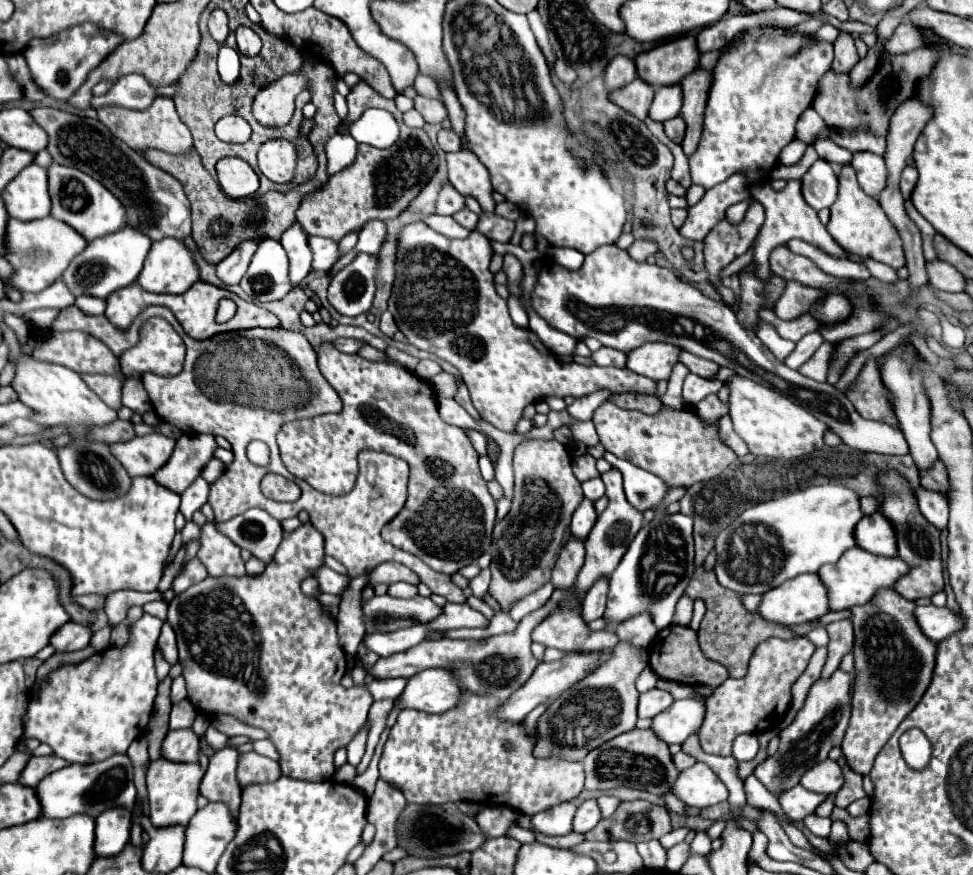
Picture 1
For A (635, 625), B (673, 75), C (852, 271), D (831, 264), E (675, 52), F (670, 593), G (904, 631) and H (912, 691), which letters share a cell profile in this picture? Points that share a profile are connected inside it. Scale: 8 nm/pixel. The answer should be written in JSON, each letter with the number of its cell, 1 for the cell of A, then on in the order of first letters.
{"A":1,"B":2,"C":3,"D":3,"E":2,"F":4,"G":5,"H":5}

